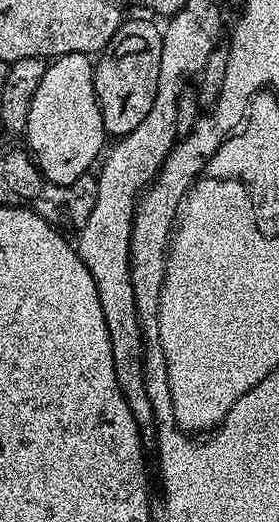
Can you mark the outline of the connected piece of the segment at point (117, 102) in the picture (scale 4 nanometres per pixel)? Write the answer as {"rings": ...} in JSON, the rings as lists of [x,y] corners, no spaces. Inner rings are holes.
{"rings":[[[128,17],[124,20],[94,63],[95,95],[101,108],[103,128],[115,140],[124,138],[141,124],[141,120],[145,120],[157,96],[163,31],[150,22],[150,17],[147,18]]]}

